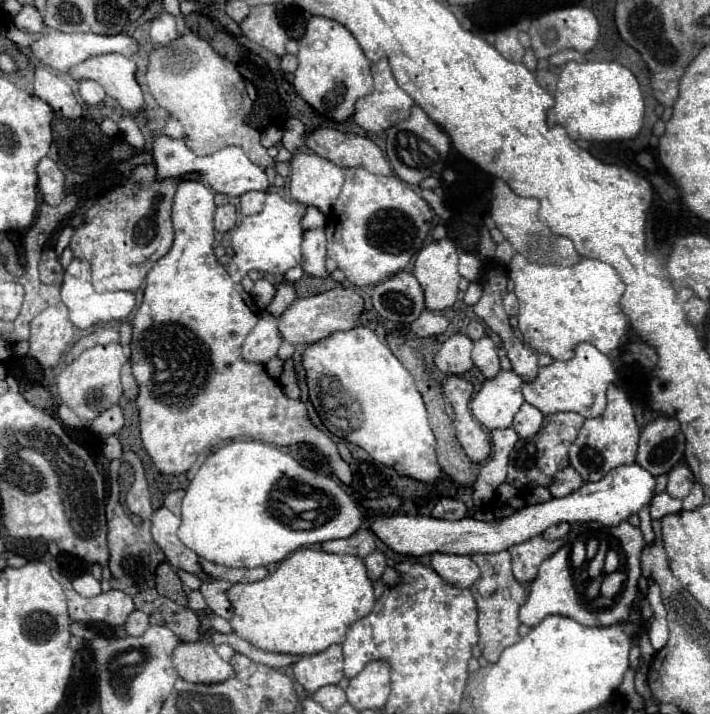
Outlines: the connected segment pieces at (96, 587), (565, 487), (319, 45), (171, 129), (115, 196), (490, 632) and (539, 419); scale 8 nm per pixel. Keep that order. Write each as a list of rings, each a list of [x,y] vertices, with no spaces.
[[[86,573],[86,575],[78,577],[78,579],[74,579],[72,585],[74,585],[74,591],[80,593],[80,595],[84,595],[84,597],[96,597],[96,595],[102,593],[100,583],[98,583],[90,573]]]
[[[568,465],[554,475],[554,481],[548,489],[554,497],[566,497],[566,495],[574,493],[576,489],[580,489],[582,485],[584,485],[584,481],[582,481],[582,477],[578,477],[578,471]]]
[[[310,17],[306,33],[298,45],[298,69],[294,73],[294,89],[298,95],[318,113],[334,121],[348,119],[354,113],[356,99],[374,91],[370,61],[366,59],[354,35],[338,21],[328,17]]]
[[[172,117],[166,121],[164,133],[170,135],[170,137],[174,137],[174,139],[182,139],[182,137],[184,137],[184,129],[182,129],[180,121],[176,121],[176,119],[172,119]]]
[[[154,163],[138,165],[132,169],[128,183],[124,183],[122,187],[116,187],[114,191],[110,191],[108,195],[98,199],[84,213],[82,225],[72,235],[70,249],[72,249],[74,257],[86,259],[90,263],[90,283],[94,281],[92,289],[100,289],[100,291],[136,291],[136,289],[140,289],[150,267],[160,257],[164,257],[172,247],[174,229],[172,229],[172,221],[170,221],[170,211],[172,211],[172,199],[174,199],[176,187],[180,181],[192,181],[192,179],[198,179],[198,173],[186,173],[182,177],[158,179]]]
[[[500,551],[500,553],[490,553],[490,555],[472,555],[472,561],[480,567],[482,575],[492,575],[498,583],[498,589],[490,595],[490,597],[482,597],[474,591],[476,603],[478,603],[478,629],[480,629],[480,641],[478,647],[482,649],[482,655],[490,661],[496,663],[500,653],[518,643],[520,635],[518,635],[518,611],[520,607],[526,603],[526,589],[514,579],[512,575],[512,567],[510,567],[510,553],[508,551]]]
[[[524,403],[522,409],[516,413],[512,427],[520,437],[532,437],[534,433],[538,433],[542,423],[544,423],[544,415],[536,407]]]

